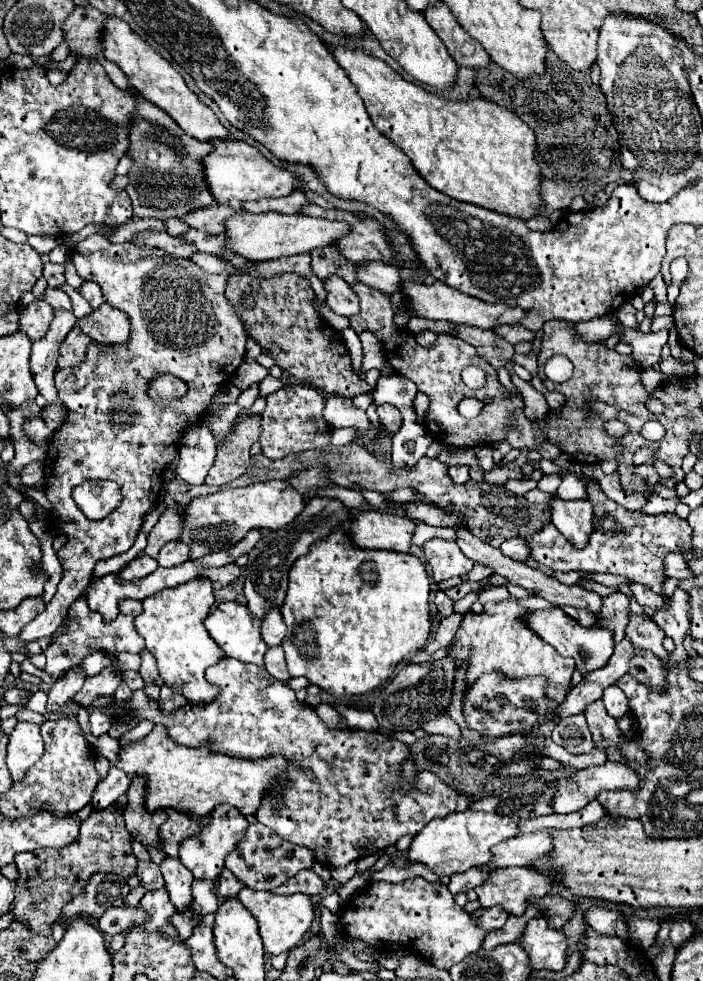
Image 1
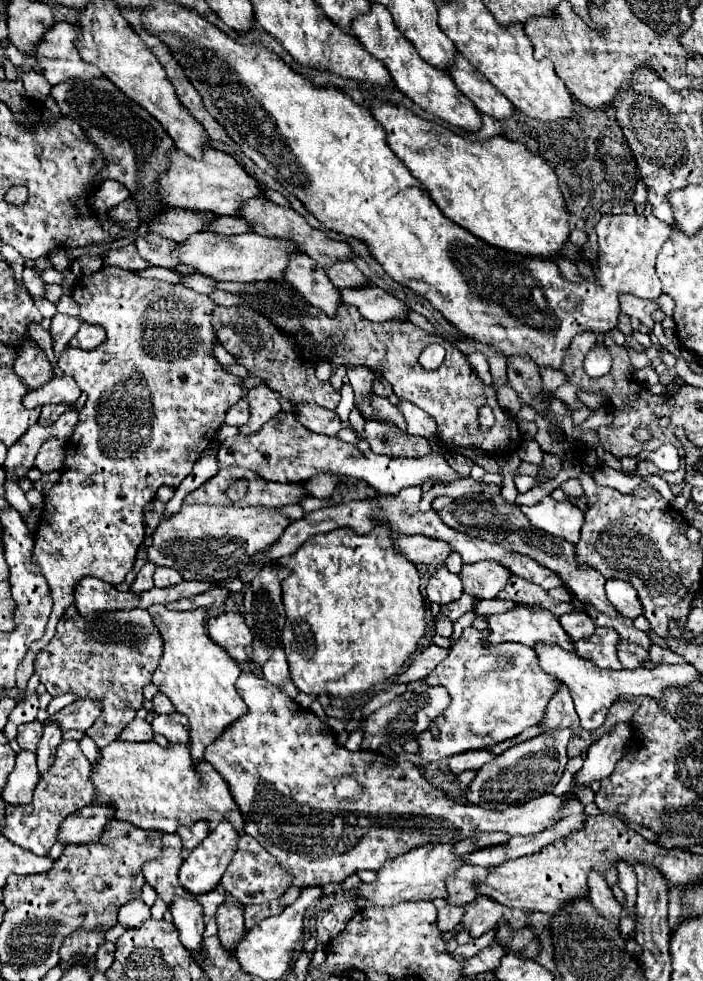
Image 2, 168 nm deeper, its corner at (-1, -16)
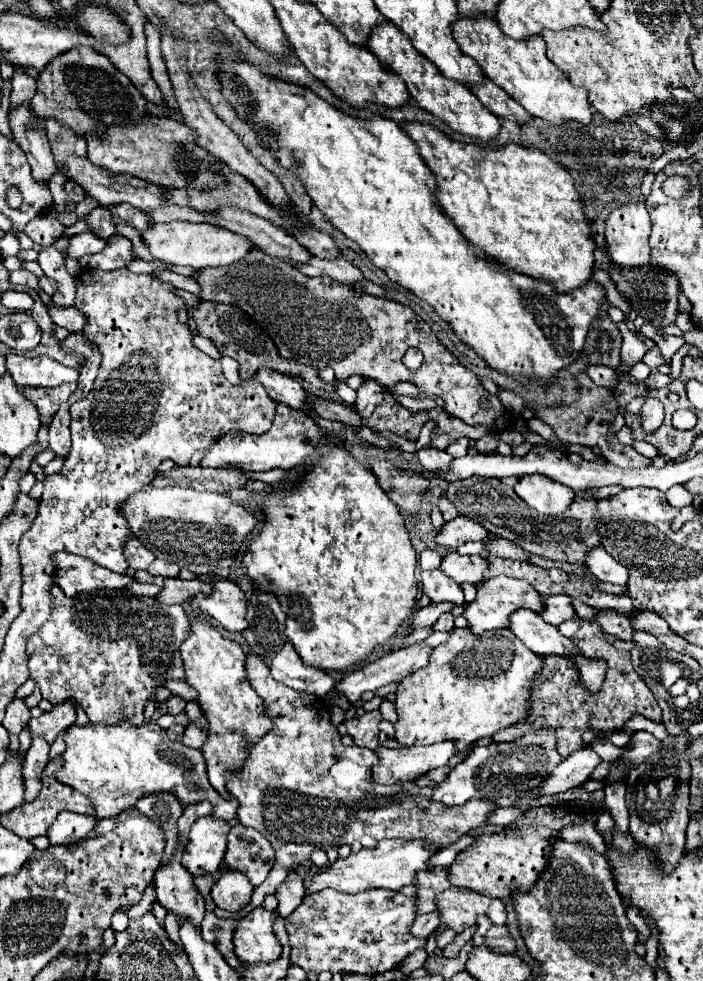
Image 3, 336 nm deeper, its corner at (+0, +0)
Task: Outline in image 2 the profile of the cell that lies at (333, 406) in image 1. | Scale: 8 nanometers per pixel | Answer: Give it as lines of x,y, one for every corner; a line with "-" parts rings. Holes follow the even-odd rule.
293,404
293,412
299,422
313,432
337,436
337,432
341,430
341,420
335,410
327,410
317,404

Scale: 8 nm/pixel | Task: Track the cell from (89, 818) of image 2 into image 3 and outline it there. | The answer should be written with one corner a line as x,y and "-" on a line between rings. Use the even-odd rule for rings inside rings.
60,812
60,816
48,828
46,836
48,836
50,844
68,846
68,844
74,844
76,840
82,840
84,836
88,836
94,826
96,826
94,818
80,816
74,812

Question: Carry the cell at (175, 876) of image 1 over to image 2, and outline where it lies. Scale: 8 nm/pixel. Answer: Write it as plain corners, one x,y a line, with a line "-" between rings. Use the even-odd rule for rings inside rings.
193,894
177,896
177,900
173,900
173,908
169,910
173,914
173,924
179,930
181,944
189,952
199,952
205,918
203,918
203,908
197,902
197,898
193,898

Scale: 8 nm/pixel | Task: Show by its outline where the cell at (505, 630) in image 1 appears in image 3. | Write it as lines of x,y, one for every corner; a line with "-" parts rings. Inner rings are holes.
454,628
450,640
432,650
426,668
408,674
396,688
396,710
398,720
396,742
400,746
428,746
444,740
456,744
456,754
468,756
468,750
480,738
492,738
498,730
504,730
528,716
528,696
534,682
534,674
542,668
542,658
532,654
510,630
500,630
484,636
474,636
468,628

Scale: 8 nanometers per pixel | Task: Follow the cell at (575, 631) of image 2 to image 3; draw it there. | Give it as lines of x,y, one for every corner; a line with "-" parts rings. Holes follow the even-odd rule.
564,594
544,598
544,612
538,612
538,614
542,616
544,622
548,622
552,626
558,626
576,616
576,612
572,608
572,598
564,596

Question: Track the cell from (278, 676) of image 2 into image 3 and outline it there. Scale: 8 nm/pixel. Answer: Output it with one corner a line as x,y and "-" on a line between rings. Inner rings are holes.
288,642
272,660
270,664
272,676
276,682
282,682
294,690
310,692
314,696
326,696
334,688
334,678
326,672
320,672
320,668
308,668
300,660
298,652

